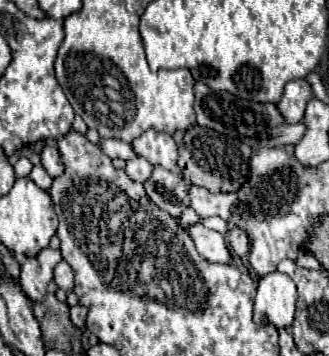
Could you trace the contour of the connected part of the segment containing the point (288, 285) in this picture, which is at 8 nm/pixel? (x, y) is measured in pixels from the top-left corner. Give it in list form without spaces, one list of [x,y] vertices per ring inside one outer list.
[[[270,272],[260,278],[254,300],[254,318],[258,322],[272,322],[276,328],[288,328],[294,320],[296,284],[288,274]]]

